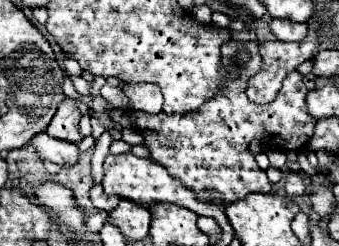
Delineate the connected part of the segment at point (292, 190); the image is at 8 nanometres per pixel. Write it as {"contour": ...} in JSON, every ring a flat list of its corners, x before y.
{"contour":[[290,171,286,175,286,185,284,185,286,193,290,197,300,197,306,193,306,181,304,181,304,175,300,171]]}

